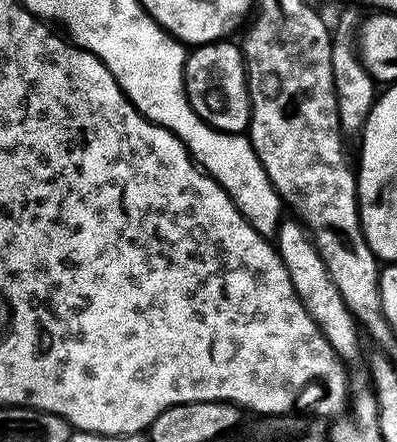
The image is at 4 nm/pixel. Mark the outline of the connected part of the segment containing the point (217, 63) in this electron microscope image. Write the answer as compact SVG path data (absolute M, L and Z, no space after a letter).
M225 38L193 47L184 62L184 88L188 91L188 104L211 128L219 132L244 134L252 120L248 70L244 66L241 45L232 42Z

